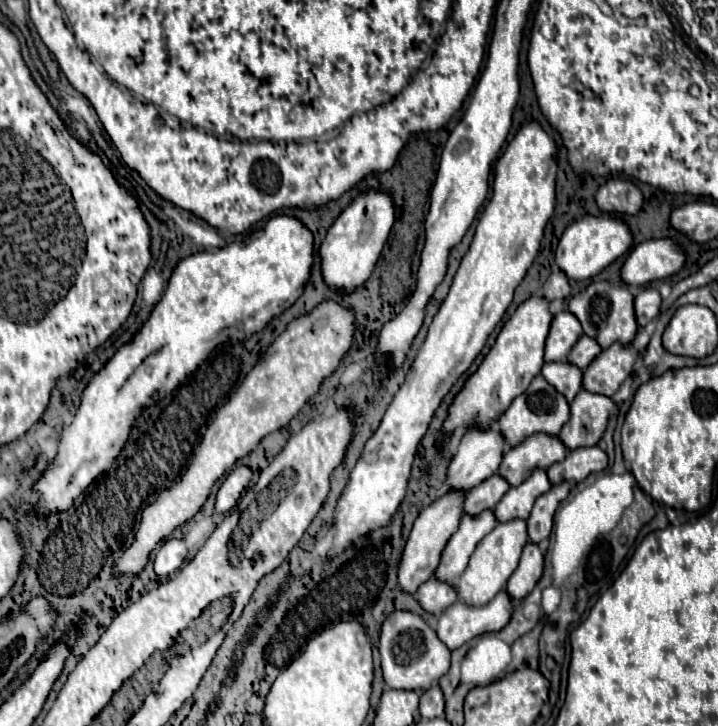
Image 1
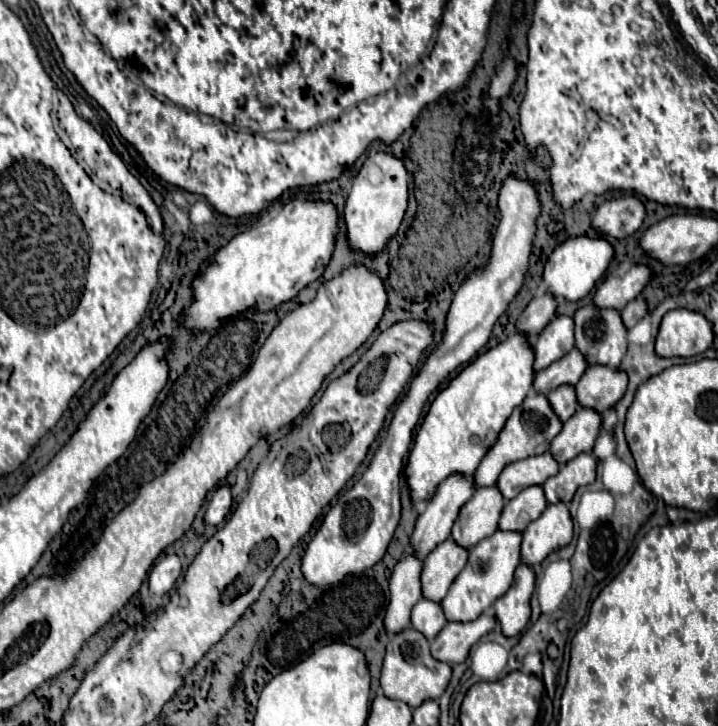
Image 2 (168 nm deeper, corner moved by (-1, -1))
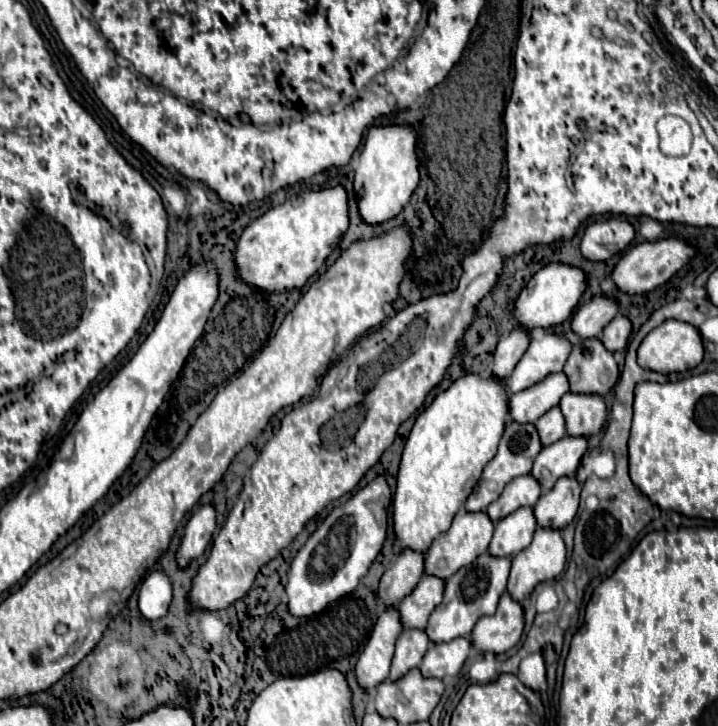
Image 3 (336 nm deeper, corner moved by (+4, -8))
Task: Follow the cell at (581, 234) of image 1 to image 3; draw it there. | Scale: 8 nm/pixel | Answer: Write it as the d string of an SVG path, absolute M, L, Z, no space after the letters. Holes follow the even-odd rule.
M550 262L542 270L538 270L532 276L532 280L526 284L526 288L520 292L516 300L514 318L518 324L526 326L528 330L534 330L538 326L550 328L562 324L574 312L584 292L586 292L586 272L582 268L564 262Z

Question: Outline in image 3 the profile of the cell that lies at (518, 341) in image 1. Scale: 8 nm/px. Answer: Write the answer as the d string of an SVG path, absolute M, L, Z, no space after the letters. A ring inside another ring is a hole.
M470 372L458 378L456 382L452 382L448 390L440 392L432 400L432 404L416 418L402 452L402 462L396 478L398 484L396 484L394 502L392 502L394 532L402 548L414 548L414 550L426 552L432 540L450 528L454 514L472 492L474 484L482 474L482 468L496 454L496 448L504 434L504 426L510 418L510 406L506 406L506 402L508 402L508 392L504 388L504 380L498 382L494 374L488 378L482 378L480 374Z

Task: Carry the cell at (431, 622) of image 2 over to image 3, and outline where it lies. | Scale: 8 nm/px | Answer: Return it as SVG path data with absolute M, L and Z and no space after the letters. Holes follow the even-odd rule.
M404 630L396 642L396 652L392 658L392 668L390 668L390 680L398 680L410 668L420 666L428 646L430 646L430 638L426 630Z

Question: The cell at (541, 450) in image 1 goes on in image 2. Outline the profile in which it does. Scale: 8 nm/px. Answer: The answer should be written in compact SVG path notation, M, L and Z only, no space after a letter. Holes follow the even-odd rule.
M543 453L531 459L523 459L517 463L511 463L503 469L497 489L501 491L503 499L513 499L517 497L517 491L523 491L533 485L543 485L547 477L557 475L559 465L551 457L551 453Z

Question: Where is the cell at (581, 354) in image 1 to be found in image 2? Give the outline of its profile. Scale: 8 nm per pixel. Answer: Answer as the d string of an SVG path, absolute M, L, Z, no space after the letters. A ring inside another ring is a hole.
M569 351L563 359L551 363L551 367L535 373L533 377L533 389L541 395L547 395L549 391L561 387L561 385L575 385L583 371L587 369L587 361L579 351Z

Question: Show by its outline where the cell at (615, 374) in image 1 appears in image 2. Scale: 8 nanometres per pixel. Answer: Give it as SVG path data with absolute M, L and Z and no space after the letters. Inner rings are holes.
M603 365L587 367L579 383L575 385L577 403L581 407L595 409L599 413L613 407L625 395L625 389L627 389L627 375Z

